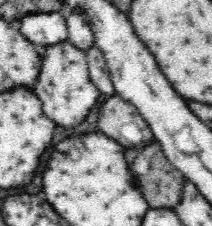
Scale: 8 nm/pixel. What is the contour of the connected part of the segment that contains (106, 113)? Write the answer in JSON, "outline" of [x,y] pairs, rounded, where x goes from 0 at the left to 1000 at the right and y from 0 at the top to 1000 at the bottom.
{"outline":[[[557,420],[505,434],[472,469],[462,566],[590,664],[679,655],[731,611],[656,487]]]}

